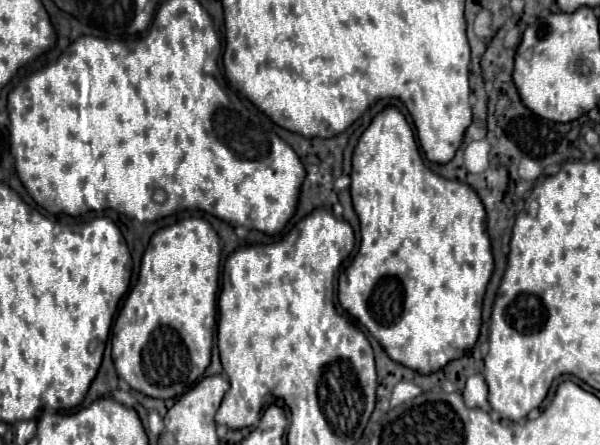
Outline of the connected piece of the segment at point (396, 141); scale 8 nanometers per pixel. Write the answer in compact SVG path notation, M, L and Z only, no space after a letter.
M386 106L382 112L378 112L370 126L362 132L362 136L358 138L358 144L354 148L352 154L352 172L350 172L350 194L352 194L352 202L354 202L354 210L360 218L360 248L358 254L352 258L350 266L346 270L340 272L338 278L338 302L340 306L352 314L362 326L368 328L368 332L382 344L382 348L388 352L388 356L420 374L430 374L434 370L444 368L450 360L460 358L468 348L474 346L478 334L480 334L480 322L482 322L482 298L488 286L488 280L492 276L494 270L494 258L492 258L492 250L490 250L490 238L486 232L486 212L484 206L476 194L474 188L470 188L468 184L460 182L460 180L452 180L452 178L442 178L438 174L434 174L428 166L424 166L422 158L420 158L420 150L418 144L414 140L414 132L410 128L410 124L406 122L404 114L394 108L394 106Z

